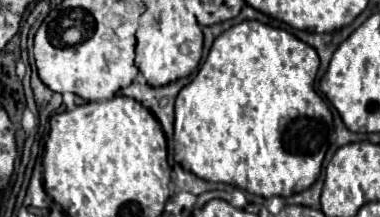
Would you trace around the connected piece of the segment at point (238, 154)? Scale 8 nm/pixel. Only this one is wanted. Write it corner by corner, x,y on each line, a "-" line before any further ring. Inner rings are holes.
245,20
215,38
207,60
195,78
181,88
174,106
175,160
195,176
225,182
257,196
291,196
307,190
321,172
321,164
335,132
333,114
315,90
319,54
313,46
283,28

